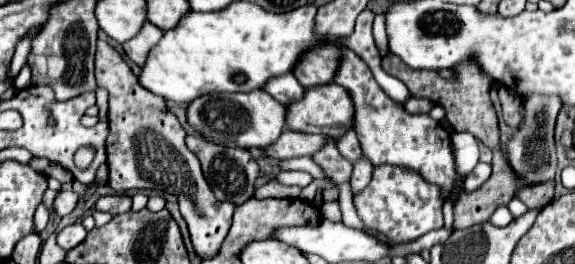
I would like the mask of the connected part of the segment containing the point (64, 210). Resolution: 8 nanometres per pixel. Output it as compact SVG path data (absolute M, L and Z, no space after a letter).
M62 189L60 195L54 201L54 211L64 217L64 215L68 215L68 213L74 211L74 207L78 205L78 201L80 201L78 193L74 193L72 189Z

